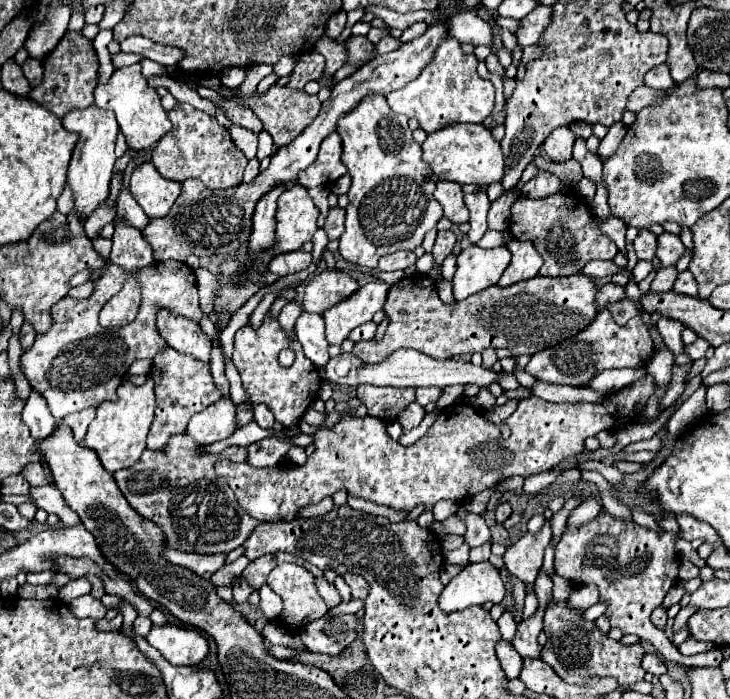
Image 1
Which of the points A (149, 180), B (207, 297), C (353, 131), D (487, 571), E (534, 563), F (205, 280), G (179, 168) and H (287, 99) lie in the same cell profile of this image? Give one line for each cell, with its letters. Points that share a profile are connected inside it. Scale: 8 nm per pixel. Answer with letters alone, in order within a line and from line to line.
A
B F
C
D
E
G
H

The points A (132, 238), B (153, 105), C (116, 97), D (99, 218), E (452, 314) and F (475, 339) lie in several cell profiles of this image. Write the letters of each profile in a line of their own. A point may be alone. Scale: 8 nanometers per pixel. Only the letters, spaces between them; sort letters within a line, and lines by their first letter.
A
B C
D
E F

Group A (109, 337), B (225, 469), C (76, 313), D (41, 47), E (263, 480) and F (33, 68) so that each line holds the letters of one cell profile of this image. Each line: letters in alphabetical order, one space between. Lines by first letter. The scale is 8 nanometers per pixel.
A C
B E
D
F

